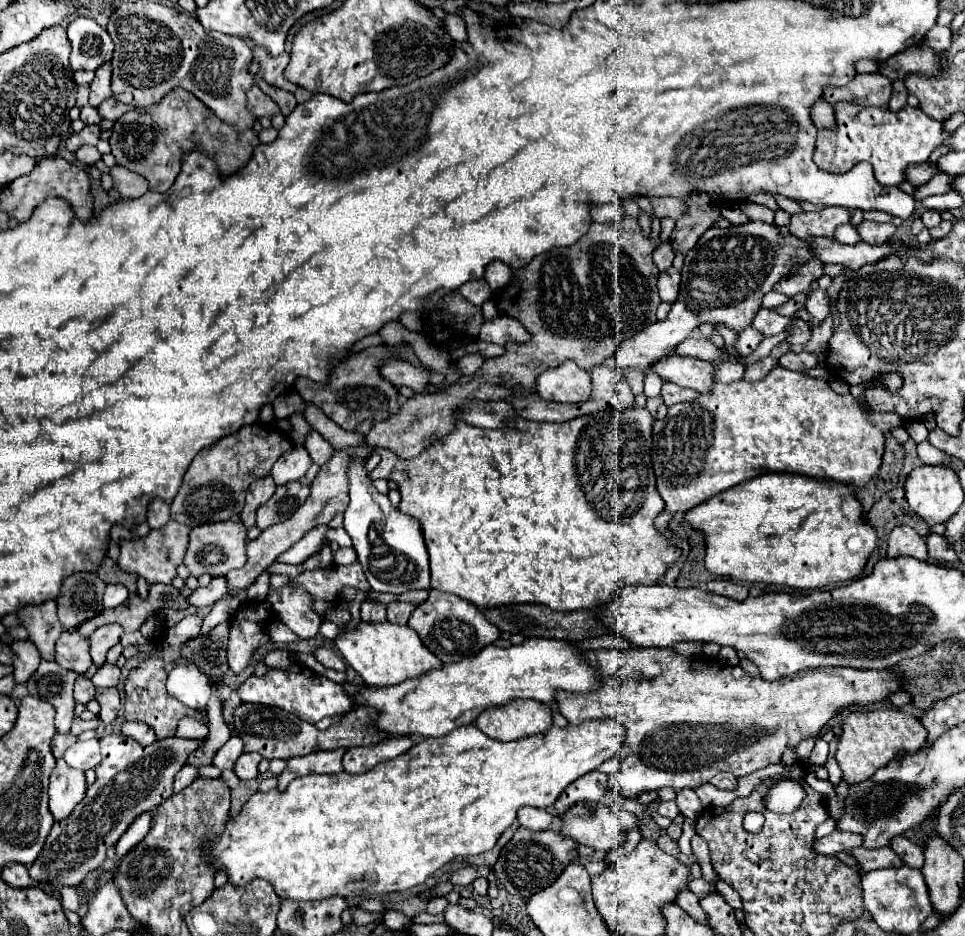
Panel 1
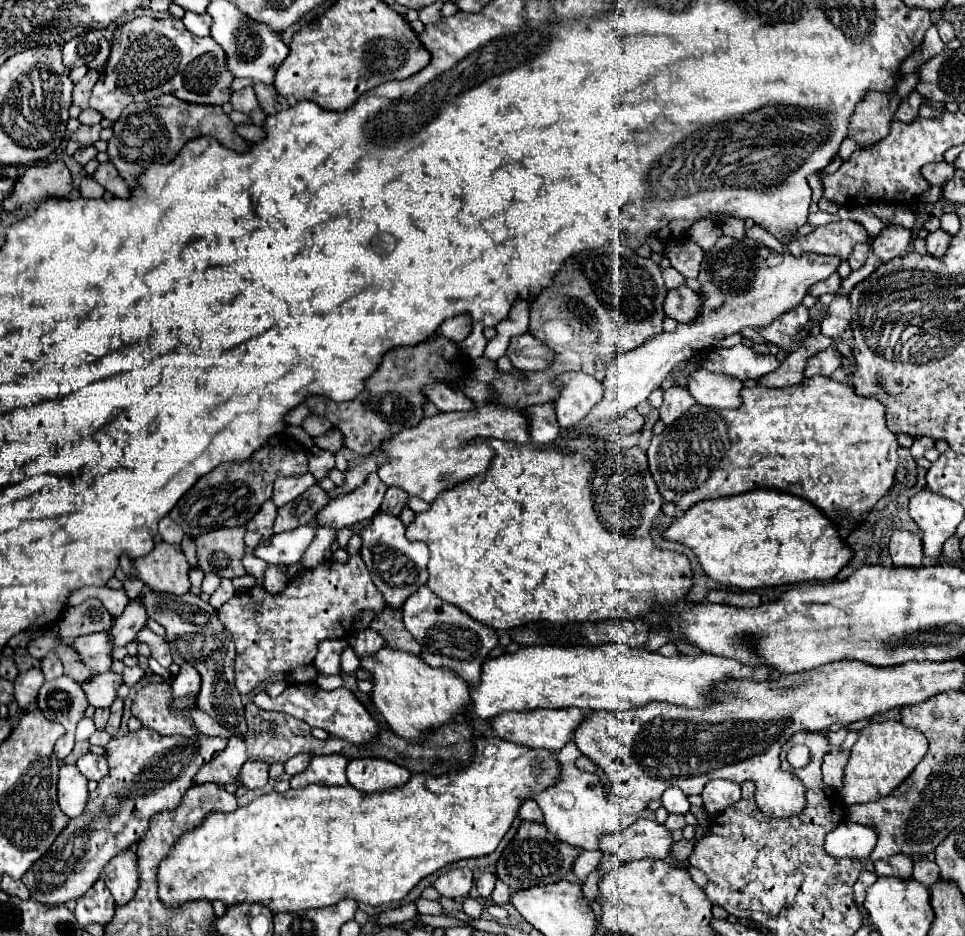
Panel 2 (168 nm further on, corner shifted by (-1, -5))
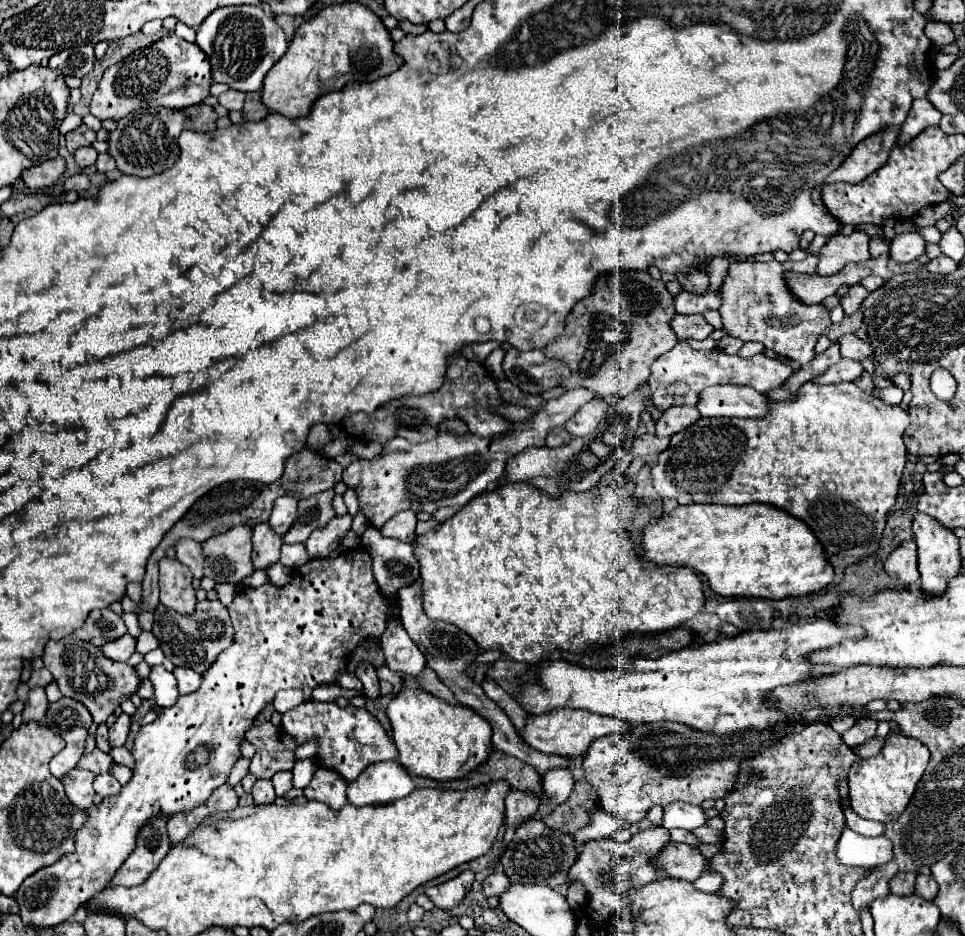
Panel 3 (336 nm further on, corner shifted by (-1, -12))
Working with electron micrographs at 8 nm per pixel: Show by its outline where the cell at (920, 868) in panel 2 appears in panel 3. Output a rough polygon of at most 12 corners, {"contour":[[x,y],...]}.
{"contour":[[917,876],[915,894],[933,900],[939,892],[933,876]]}

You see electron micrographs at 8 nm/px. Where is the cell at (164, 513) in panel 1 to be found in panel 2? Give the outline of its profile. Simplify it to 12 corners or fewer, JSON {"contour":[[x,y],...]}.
{"contour":[[169,517],[159,523],[163,541],[179,545],[183,539],[181,527]]}

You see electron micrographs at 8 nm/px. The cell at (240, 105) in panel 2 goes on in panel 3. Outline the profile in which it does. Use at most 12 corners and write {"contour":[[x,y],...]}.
{"contour":[[237,90],[221,94],[217,100],[227,110],[241,110],[245,94]]}

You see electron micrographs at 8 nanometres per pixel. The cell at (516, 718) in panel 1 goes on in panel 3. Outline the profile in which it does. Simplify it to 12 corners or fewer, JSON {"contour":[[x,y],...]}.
{"contour":[[587,710],[529,716],[517,730],[545,754],[581,756],[623,720]]}

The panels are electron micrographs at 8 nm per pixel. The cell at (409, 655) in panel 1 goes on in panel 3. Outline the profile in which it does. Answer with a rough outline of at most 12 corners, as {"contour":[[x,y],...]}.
{"contour":[[403,686],[387,704],[399,764],[463,778],[489,756],[469,706]]}

